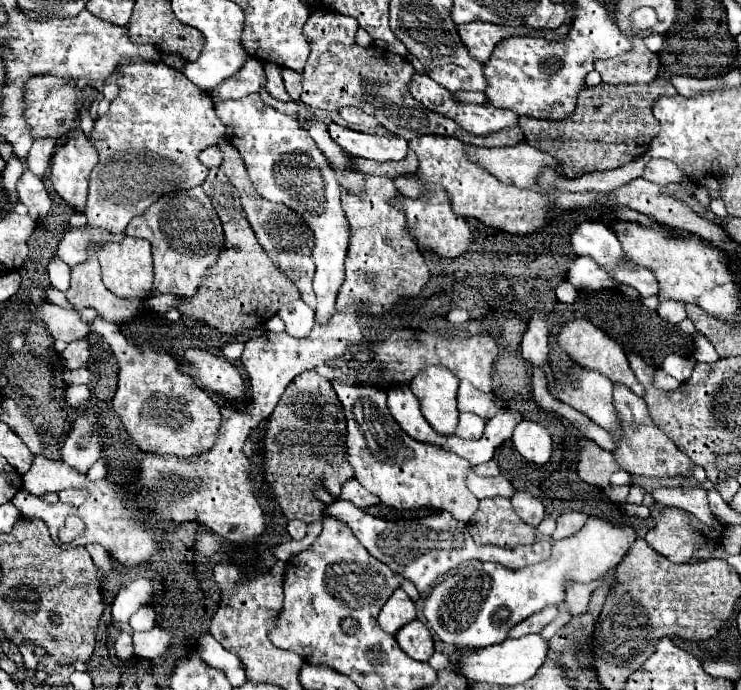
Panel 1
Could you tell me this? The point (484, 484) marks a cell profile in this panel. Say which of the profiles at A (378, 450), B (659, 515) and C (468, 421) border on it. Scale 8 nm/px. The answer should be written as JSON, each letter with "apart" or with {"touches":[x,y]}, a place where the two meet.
{"A":{"touches":[470,489]},"B":"apart","C":"apart"}

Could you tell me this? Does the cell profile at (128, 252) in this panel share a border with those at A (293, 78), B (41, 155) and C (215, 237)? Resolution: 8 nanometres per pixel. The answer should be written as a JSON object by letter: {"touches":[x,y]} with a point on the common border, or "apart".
{"A":"apart","B":"apart","C":{"touches":[151,258]}}

